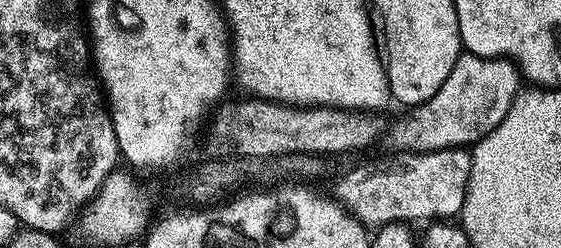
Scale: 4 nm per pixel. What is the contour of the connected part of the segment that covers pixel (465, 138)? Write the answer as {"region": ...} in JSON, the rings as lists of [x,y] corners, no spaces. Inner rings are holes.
{"region":[[[460,55],[453,66],[449,78],[424,104],[417,104],[406,109],[404,116],[399,116],[391,124],[391,144],[396,153],[401,152],[436,152],[446,148],[474,146],[478,140],[485,138],[509,114],[513,98],[521,91],[521,73],[506,58],[488,58],[485,56]]]}

